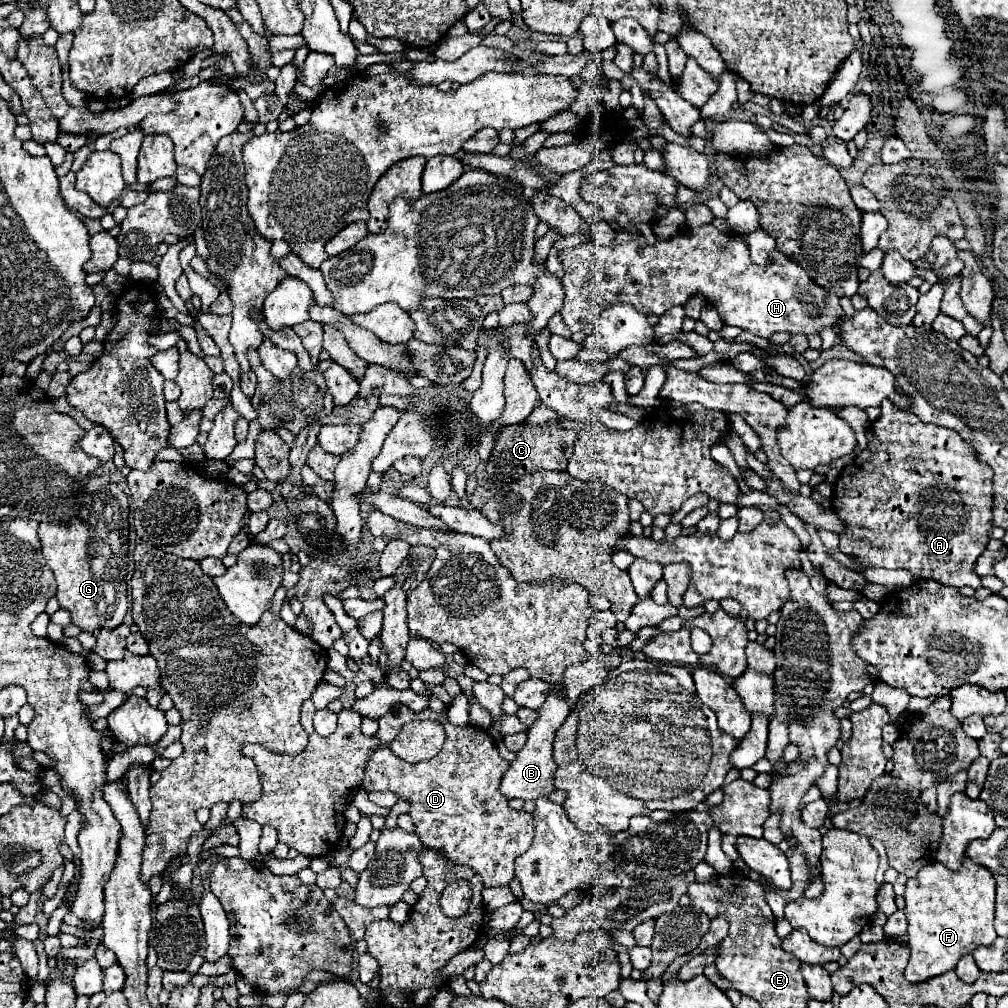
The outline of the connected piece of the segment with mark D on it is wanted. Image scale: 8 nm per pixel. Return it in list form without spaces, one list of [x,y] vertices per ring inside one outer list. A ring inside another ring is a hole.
[[[395,706],[377,722],[377,738],[383,748],[367,760],[363,788],[367,792],[391,790],[399,794],[399,798],[407,798],[411,802],[409,814],[415,822],[415,832],[427,848],[439,848],[453,860],[459,860],[459,864],[475,868],[485,886],[507,886],[513,880],[515,858],[531,846],[533,818],[525,810],[511,810],[507,798],[499,794],[497,786],[503,772],[509,768],[509,762],[501,760],[495,742],[479,728],[453,726],[445,714],[431,710],[417,714],[405,706]],[[413,720],[435,720],[443,724],[447,738],[435,758],[407,764],[385,746]]]

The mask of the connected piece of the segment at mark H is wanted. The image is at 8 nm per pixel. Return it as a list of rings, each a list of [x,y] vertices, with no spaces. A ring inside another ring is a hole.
[[[707,224],[699,228],[683,226],[675,238],[665,242],[659,240],[655,246],[649,246],[645,238],[631,238],[623,230],[617,230],[615,240],[617,244],[611,248],[595,244],[595,240],[591,240],[583,246],[575,246],[571,250],[559,252],[565,270],[565,276],[561,280],[565,290],[561,316],[571,332],[585,330],[585,326],[599,316],[603,304],[631,302],[635,310],[639,310],[645,316],[649,314],[661,316],[669,308],[685,304],[693,294],[703,294],[717,308],[723,322],[749,330],[751,334],[761,338],[769,338],[771,334],[781,330],[809,336],[809,334],[819,334],[823,328],[837,328],[841,322],[843,308],[833,292],[823,290],[817,282],[809,278],[809,274],[799,264],[787,260],[787,256],[783,256],[781,252],[775,252],[775,256],[771,256],[773,258],[771,268],[759,268],[757,264],[751,262],[747,246],[739,238],[739,234],[719,232],[715,226]]]

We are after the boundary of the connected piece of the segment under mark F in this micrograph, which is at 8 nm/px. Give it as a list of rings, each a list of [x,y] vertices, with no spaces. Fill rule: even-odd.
[[[965,858],[963,866],[953,872],[941,862],[927,864],[919,870],[915,878],[909,878],[905,884],[905,894],[903,894],[907,906],[905,906],[905,916],[909,922],[909,948],[911,948],[911,958],[905,968],[905,978],[909,982],[925,982],[933,976],[939,976],[943,972],[949,972],[955,968],[959,958],[963,954],[971,954],[979,944],[989,946],[995,938],[997,932],[993,928],[993,918],[995,918],[995,878],[993,874],[983,868],[981,864]]]

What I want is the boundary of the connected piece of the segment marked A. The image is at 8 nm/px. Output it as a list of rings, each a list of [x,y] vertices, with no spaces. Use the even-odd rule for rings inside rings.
[[[883,400],[881,404],[881,416],[871,422],[871,426],[867,428],[867,448],[851,462],[843,468],[839,480],[835,482],[835,490],[833,490],[833,510],[837,512],[837,516],[847,524],[847,536],[841,536],[841,546],[839,550],[843,554],[855,556],[859,558],[859,562],[875,568],[907,568],[915,578],[931,578],[937,580],[941,584],[953,586],[953,588],[961,588],[961,586],[971,586],[975,590],[981,588],[979,584],[979,576],[973,572],[977,558],[981,556],[981,552],[985,550],[987,542],[989,542],[989,530],[993,528],[991,524],[991,504],[993,504],[993,470],[991,466],[983,464],[977,460],[975,450],[971,450],[971,446],[955,432],[955,430],[947,430],[935,424],[925,424],[921,422],[913,412],[903,412],[897,410],[891,400]]]

